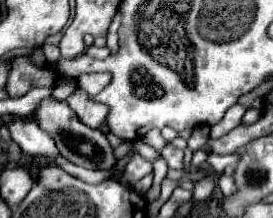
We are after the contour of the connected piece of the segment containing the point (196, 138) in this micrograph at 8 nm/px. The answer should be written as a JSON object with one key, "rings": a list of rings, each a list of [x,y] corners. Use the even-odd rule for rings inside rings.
{"rings":[[[206,125],[204,127],[196,127],[192,137],[188,139],[188,149],[192,149],[192,151],[202,149],[206,145],[206,141],[208,141],[208,131],[210,131],[210,127],[206,127]]]}

